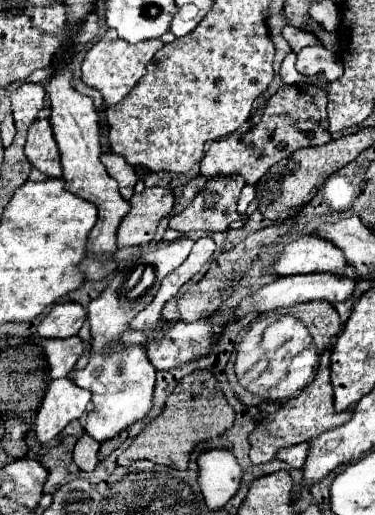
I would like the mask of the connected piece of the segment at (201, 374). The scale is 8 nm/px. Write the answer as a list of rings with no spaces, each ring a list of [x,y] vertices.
[[[194,371],[176,385],[174,393],[166,399],[164,411],[136,435],[132,445],[118,457],[118,465],[126,467],[128,461],[148,459],[158,465],[186,469],[194,445],[214,439],[216,435],[230,429],[232,423],[234,409],[228,405],[216,377],[210,371]]]

